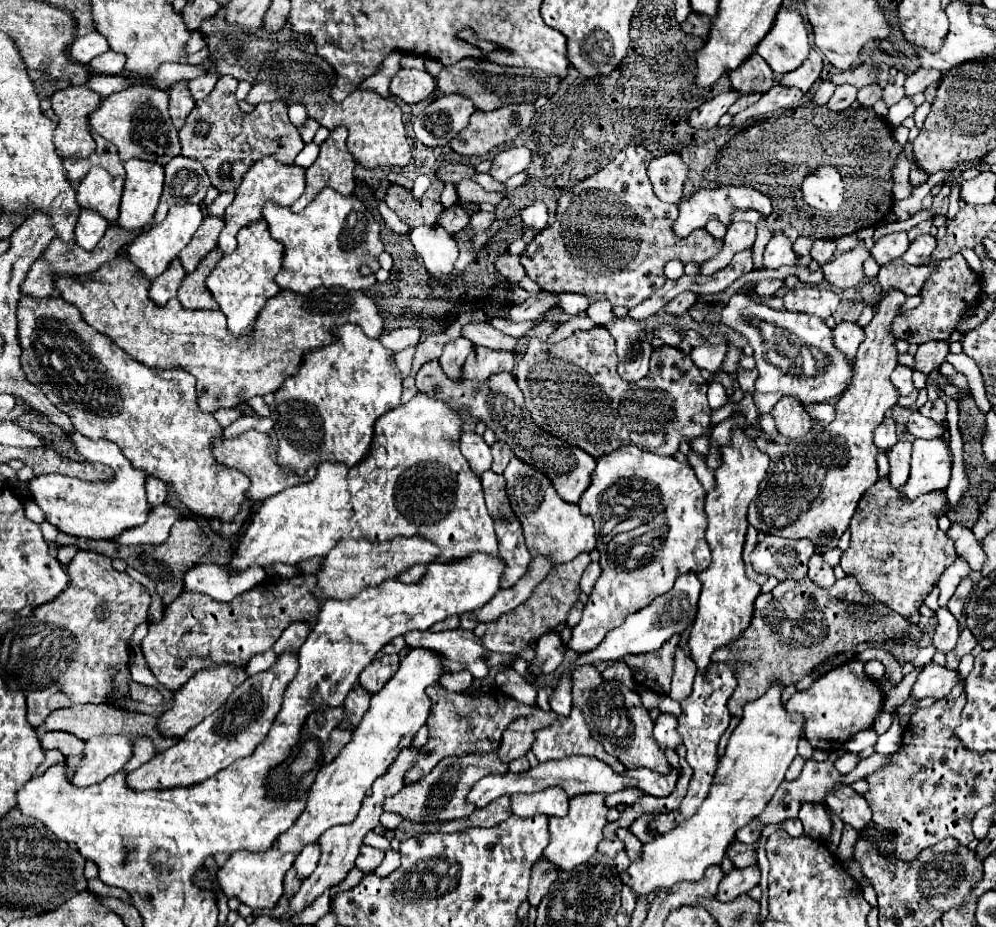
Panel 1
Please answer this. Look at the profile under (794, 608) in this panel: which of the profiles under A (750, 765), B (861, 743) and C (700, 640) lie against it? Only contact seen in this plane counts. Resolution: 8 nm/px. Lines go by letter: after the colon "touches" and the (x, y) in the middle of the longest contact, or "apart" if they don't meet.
A: touches (762, 695)
B: apart
C: touches (745, 628)

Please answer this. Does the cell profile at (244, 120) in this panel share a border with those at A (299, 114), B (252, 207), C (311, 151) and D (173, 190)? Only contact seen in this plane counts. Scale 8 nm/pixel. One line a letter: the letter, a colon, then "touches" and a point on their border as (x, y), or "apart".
A: touches (289, 118)
B: touches (258, 160)
C: touches (298, 154)
D: touches (202, 166)

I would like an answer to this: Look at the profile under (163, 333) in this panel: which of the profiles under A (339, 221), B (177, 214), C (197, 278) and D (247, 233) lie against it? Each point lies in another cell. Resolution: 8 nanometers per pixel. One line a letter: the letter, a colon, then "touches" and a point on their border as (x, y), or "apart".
A: touches (322, 286)
B: touches (135, 267)
C: touches (194, 309)
D: touches (254, 319)

